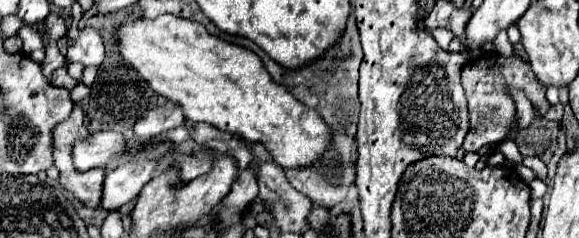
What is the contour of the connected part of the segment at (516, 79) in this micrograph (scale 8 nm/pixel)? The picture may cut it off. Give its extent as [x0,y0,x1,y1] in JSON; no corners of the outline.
[461,52,551,152]

